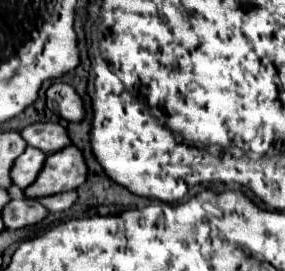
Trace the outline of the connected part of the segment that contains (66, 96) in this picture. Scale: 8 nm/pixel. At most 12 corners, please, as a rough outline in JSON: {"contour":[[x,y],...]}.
{"contour":[[64,82],[46,90],[46,106],[70,122],[84,116],[82,98]]}

